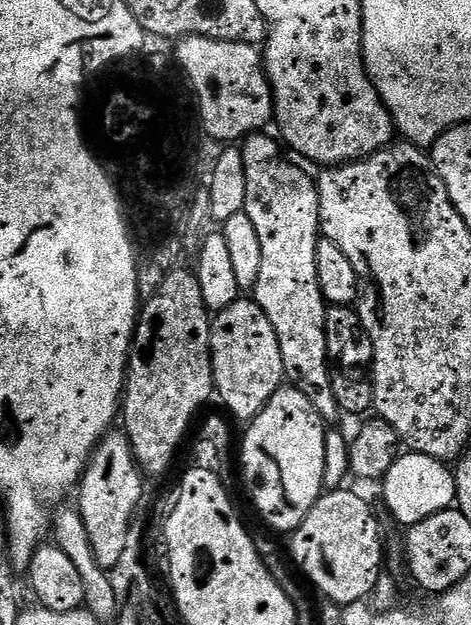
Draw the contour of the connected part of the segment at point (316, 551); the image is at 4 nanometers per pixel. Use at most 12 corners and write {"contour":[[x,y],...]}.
{"contour":[[349,488],[292,531],[296,569],[338,607],[383,576],[381,526]]}

